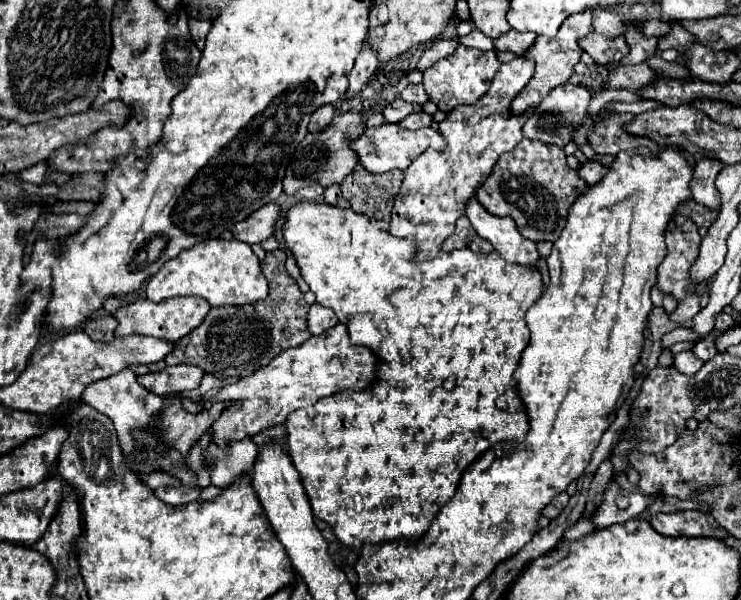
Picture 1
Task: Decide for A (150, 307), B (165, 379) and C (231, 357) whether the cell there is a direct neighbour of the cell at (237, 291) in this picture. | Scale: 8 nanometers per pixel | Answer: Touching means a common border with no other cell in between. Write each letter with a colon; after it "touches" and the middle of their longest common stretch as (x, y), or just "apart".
A: touches (181, 296)
B: apart
C: touches (254, 301)

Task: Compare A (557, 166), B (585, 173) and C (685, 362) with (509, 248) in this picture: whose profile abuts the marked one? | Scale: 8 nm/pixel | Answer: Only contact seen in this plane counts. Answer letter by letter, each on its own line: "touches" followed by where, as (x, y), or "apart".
A: touches (504, 216)
B: apart
C: apart

